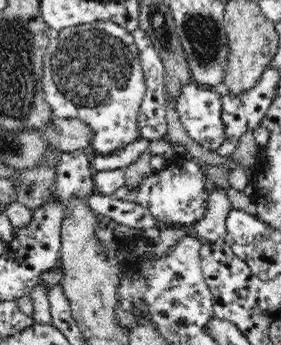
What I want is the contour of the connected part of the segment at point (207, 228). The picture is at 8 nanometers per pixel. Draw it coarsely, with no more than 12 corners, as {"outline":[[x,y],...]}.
{"outline":[[224,188],[210,191],[205,218],[194,235],[205,242],[227,237],[232,201]]}

